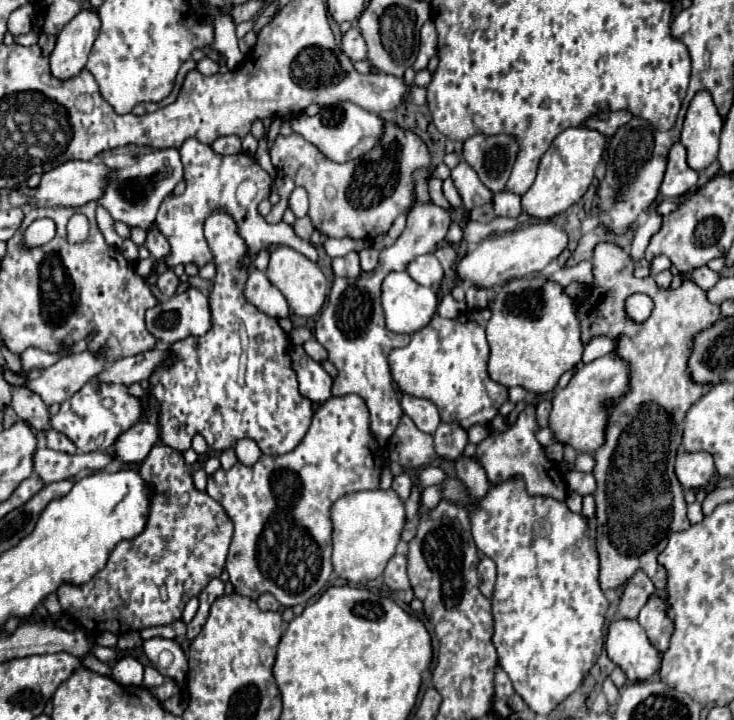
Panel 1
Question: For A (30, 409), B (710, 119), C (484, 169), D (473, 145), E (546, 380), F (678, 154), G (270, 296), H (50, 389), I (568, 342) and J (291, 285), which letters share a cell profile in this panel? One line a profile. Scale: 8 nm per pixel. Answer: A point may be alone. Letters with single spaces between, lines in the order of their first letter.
A
B
C D
E I
F
G
H
J

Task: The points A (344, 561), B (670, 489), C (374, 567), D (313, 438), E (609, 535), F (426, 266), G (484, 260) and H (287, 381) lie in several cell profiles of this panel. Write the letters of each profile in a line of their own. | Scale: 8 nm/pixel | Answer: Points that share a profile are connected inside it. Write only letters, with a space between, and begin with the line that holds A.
A C
B E
D
F
G
H

